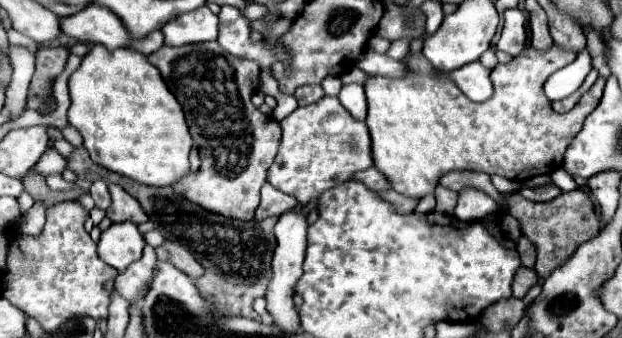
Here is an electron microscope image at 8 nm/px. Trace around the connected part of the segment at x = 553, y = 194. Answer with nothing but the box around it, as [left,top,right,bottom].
[519,184,561,202]

